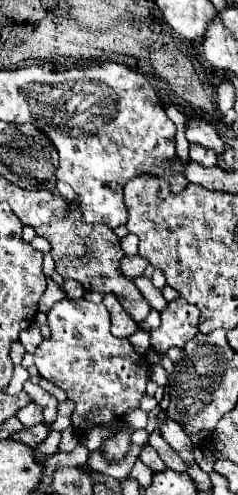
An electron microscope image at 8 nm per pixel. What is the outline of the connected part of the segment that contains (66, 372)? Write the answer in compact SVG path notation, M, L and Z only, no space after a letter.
M85 298L79 300L61 300L55 302L47 312L47 324L51 328L51 336L39 344L35 350L35 366L39 374L53 382L55 386L67 392L67 398L75 402L73 410L73 426L77 432L89 432L91 428L105 422L123 422L123 416L129 410L139 408L141 398L145 396L145 384L149 382L149 362L145 356L137 354L129 340L115 338L109 332L107 308L103 304L89 302Z

